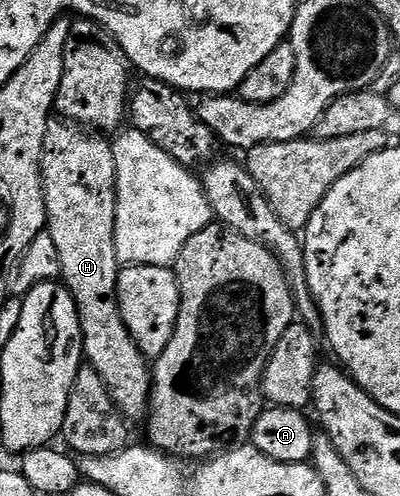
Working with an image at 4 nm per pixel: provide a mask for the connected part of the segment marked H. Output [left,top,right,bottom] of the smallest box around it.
[43,121,152,421]

